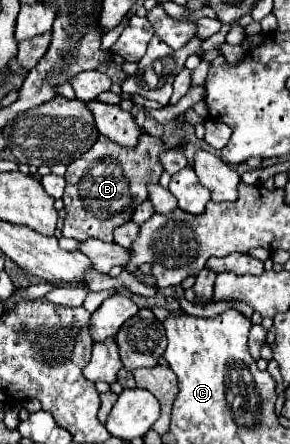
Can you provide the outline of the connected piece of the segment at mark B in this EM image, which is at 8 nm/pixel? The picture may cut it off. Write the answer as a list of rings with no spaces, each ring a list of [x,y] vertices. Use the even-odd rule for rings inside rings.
[[[143,134],[139,146],[133,150],[123,148],[113,140],[107,140],[105,136],[99,136],[89,152],[67,166],[67,186],[63,194],[67,216],[63,236],[75,238],[79,242],[89,238],[113,242],[113,230],[121,224],[127,224],[135,208],[149,198],[147,184],[159,182],[159,176],[163,172],[159,164],[161,152],[165,152],[163,142],[149,134]]]

